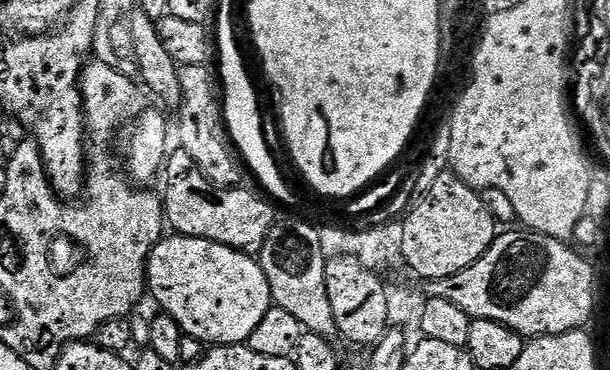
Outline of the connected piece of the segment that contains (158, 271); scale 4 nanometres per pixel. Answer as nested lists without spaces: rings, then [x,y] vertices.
[[[172,234],[159,240],[147,258],[147,286],[149,295],[160,303],[180,327],[183,335],[192,335],[203,345],[243,345],[261,325],[261,317],[273,306],[269,293],[269,281],[261,269],[258,258],[234,251],[231,247],[217,245],[213,241],[194,239],[188,235]]]

